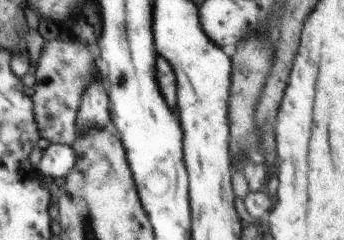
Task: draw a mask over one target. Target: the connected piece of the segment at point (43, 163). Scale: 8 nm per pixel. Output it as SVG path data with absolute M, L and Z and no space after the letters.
M51 143L43 150L37 172L53 180L55 178L65 178L73 166L75 166L76 154L73 147L59 143Z

